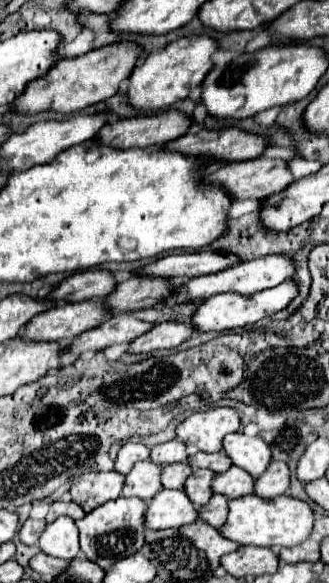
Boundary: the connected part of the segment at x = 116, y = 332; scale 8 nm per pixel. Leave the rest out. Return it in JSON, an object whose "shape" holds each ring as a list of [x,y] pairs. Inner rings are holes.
{"shape":[[[186,304],[180,306],[178,310],[136,310],[136,312],[118,312],[114,316],[110,316],[108,320],[104,320],[100,326],[96,326],[94,330],[86,330],[86,334],[78,336],[76,340],[70,342],[70,354],[72,356],[80,356],[88,350],[102,350],[106,346],[114,346],[114,344],[128,344],[132,342],[136,336],[148,332],[152,326],[166,322],[166,320],[174,320],[178,316],[192,316],[194,312],[194,304]]]}

